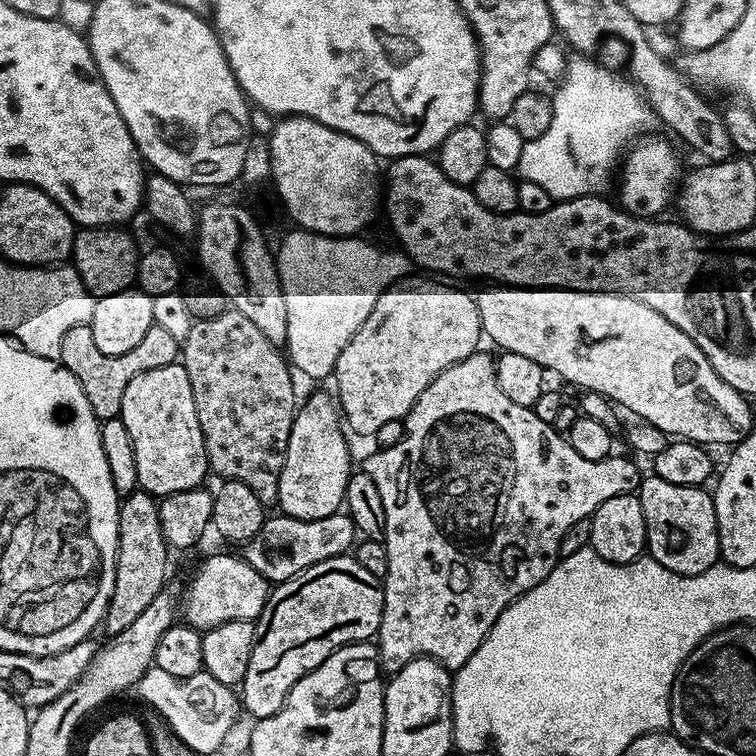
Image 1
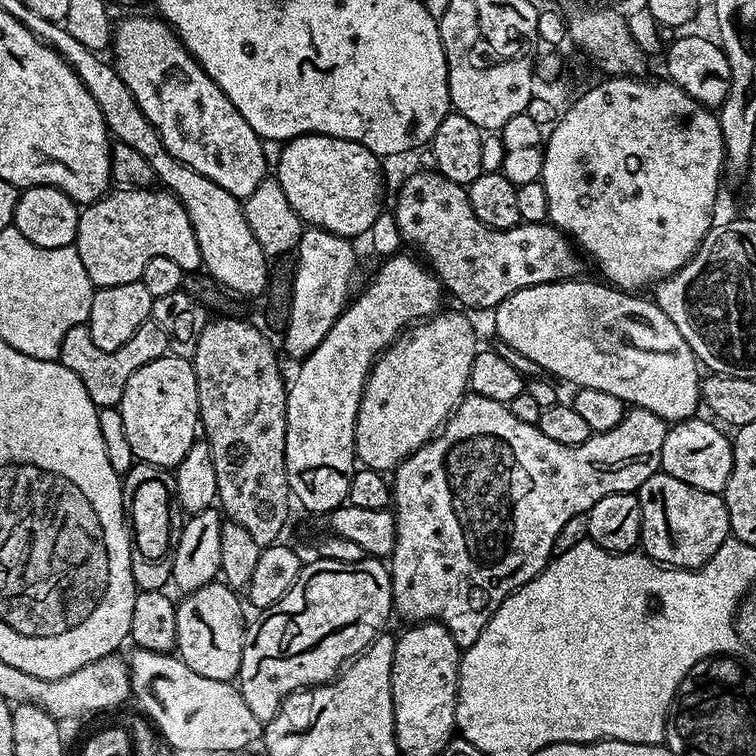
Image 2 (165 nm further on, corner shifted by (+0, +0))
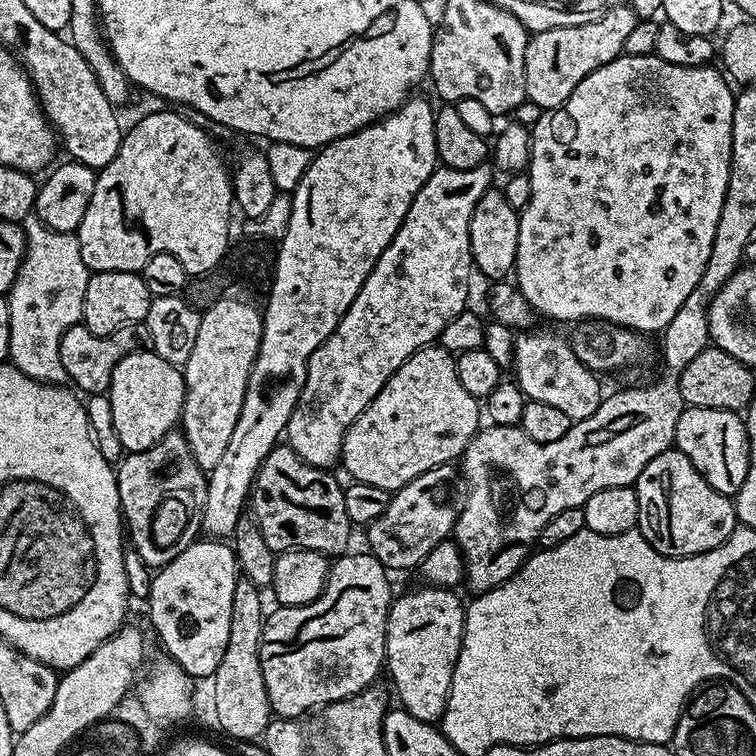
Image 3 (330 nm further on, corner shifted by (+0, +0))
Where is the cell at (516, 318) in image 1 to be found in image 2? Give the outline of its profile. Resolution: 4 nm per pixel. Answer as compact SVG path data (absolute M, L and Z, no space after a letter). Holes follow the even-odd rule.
M584 279L556 280L553 284L530 286L529 288L518 290L514 294L510 294L494 309L496 332L500 335L498 337L499 343L513 347L519 354L526 355L531 361L536 362L549 377L557 378L556 376L561 376L562 379L576 384L575 387L577 389L589 388L590 390L602 390L607 392L607 394L614 394L614 397L620 398L624 401L625 405L650 410L663 418L665 422L693 419L697 415L696 407L699 409L702 404L702 397L700 395L702 368L696 359L696 355L690 350L686 338L682 338L682 334L678 334L678 326L674 326L674 322L670 322L670 318L666 318L666 314L662 314L660 307L651 299L643 300L640 297L643 295L633 294L628 290L621 290L607 282L595 284L592 280Z

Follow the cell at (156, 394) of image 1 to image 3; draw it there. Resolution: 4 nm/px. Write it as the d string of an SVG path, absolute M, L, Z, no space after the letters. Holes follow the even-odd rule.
M154 351L131 352L114 366L112 384L106 394L110 398L110 410L114 410L114 431L124 452L141 452L157 444L181 423L184 374L177 365L166 362L166 358Z

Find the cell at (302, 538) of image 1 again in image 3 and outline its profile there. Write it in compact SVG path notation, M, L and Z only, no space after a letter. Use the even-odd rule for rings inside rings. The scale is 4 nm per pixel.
M448 466L435 468L418 478L414 478L409 484L393 492L392 500L386 506L386 510L382 510L382 514L367 525L366 539L369 542L371 555L375 556L384 565L385 569L410 568L410 570L416 570L439 543L453 535L458 515L457 505L447 504L446 501L440 500L440 487L451 478L452 470Z

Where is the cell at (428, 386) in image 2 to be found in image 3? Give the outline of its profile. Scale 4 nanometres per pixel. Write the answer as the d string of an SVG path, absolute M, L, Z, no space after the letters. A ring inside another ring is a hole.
M441 346L419 348L414 355L406 358L402 366L386 382L386 386L372 399L370 406L348 428L344 439L342 465L352 475L357 484L382 486L382 490L393 493L406 486L414 478L435 468L451 465L451 460L459 461L466 446L481 431L482 404L471 396L458 382L456 356Z

